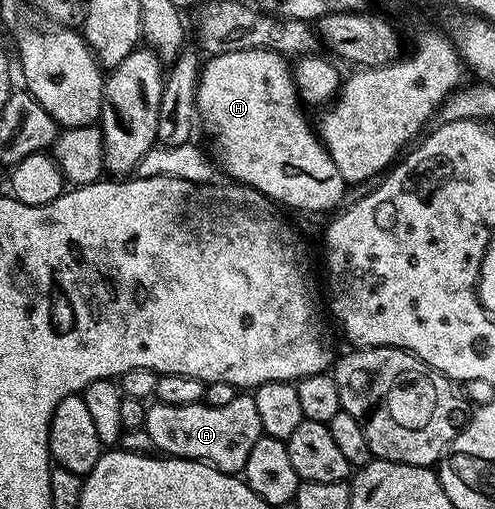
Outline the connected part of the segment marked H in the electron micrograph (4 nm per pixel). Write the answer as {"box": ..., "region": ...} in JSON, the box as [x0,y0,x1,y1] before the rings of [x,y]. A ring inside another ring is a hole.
{"box":[197,48,347,212],"region":[[[269,48],[224,52],[218,56],[210,55],[208,59],[201,65],[201,77],[197,83],[197,114],[200,123],[205,123],[206,130],[213,135],[212,155],[220,171],[230,181],[263,193],[277,206],[286,204],[301,212],[336,209],[336,204],[345,196],[347,185],[331,154],[322,144],[320,135],[314,129],[313,132],[309,129],[301,113],[303,104],[297,94],[290,61]]]}

